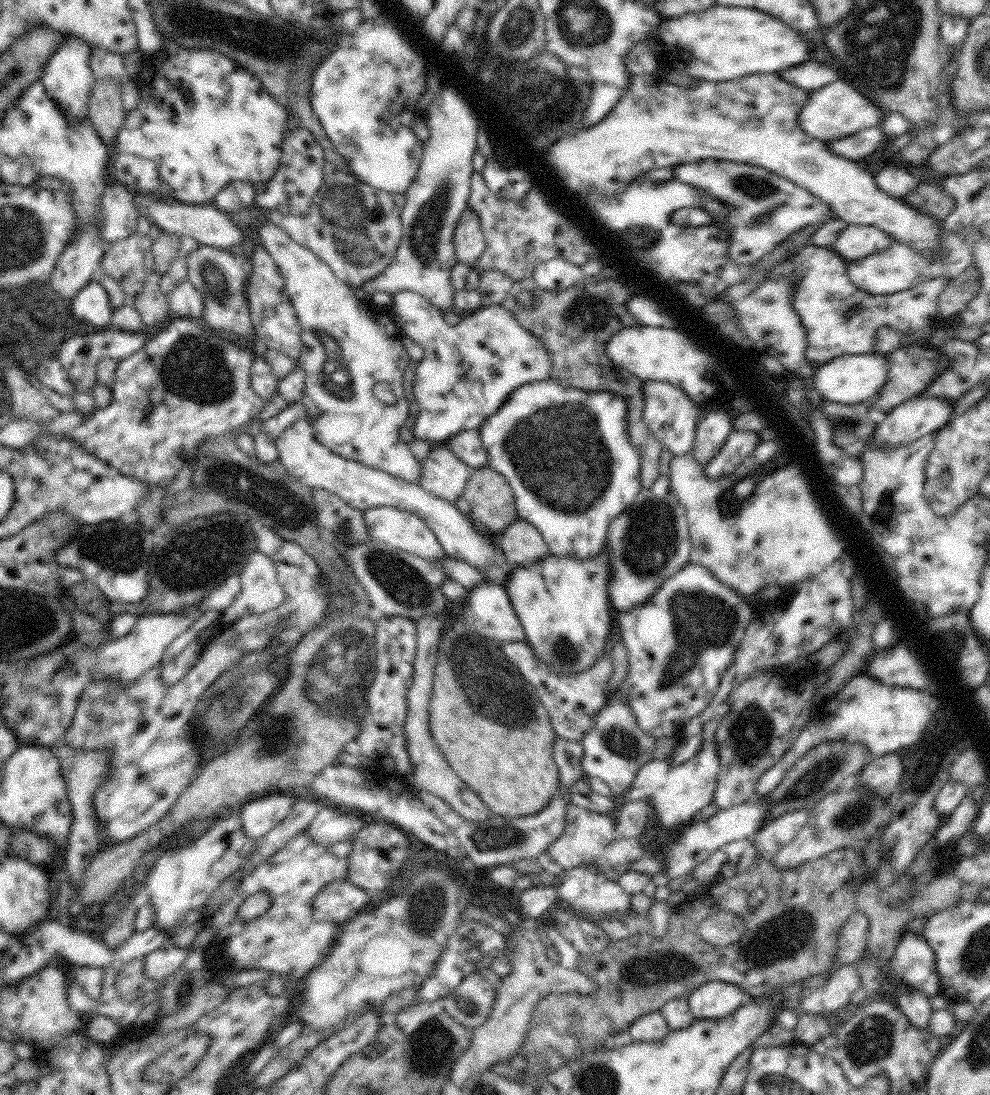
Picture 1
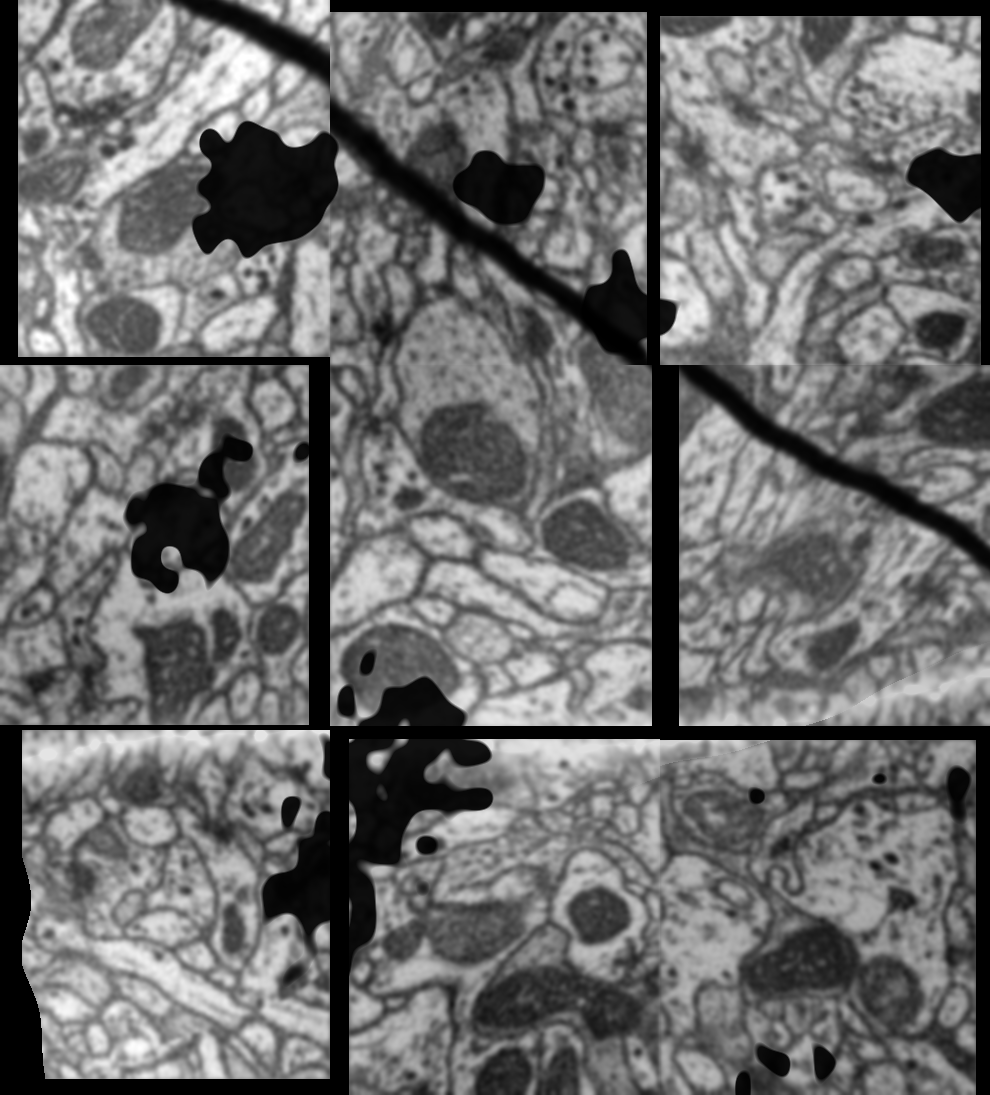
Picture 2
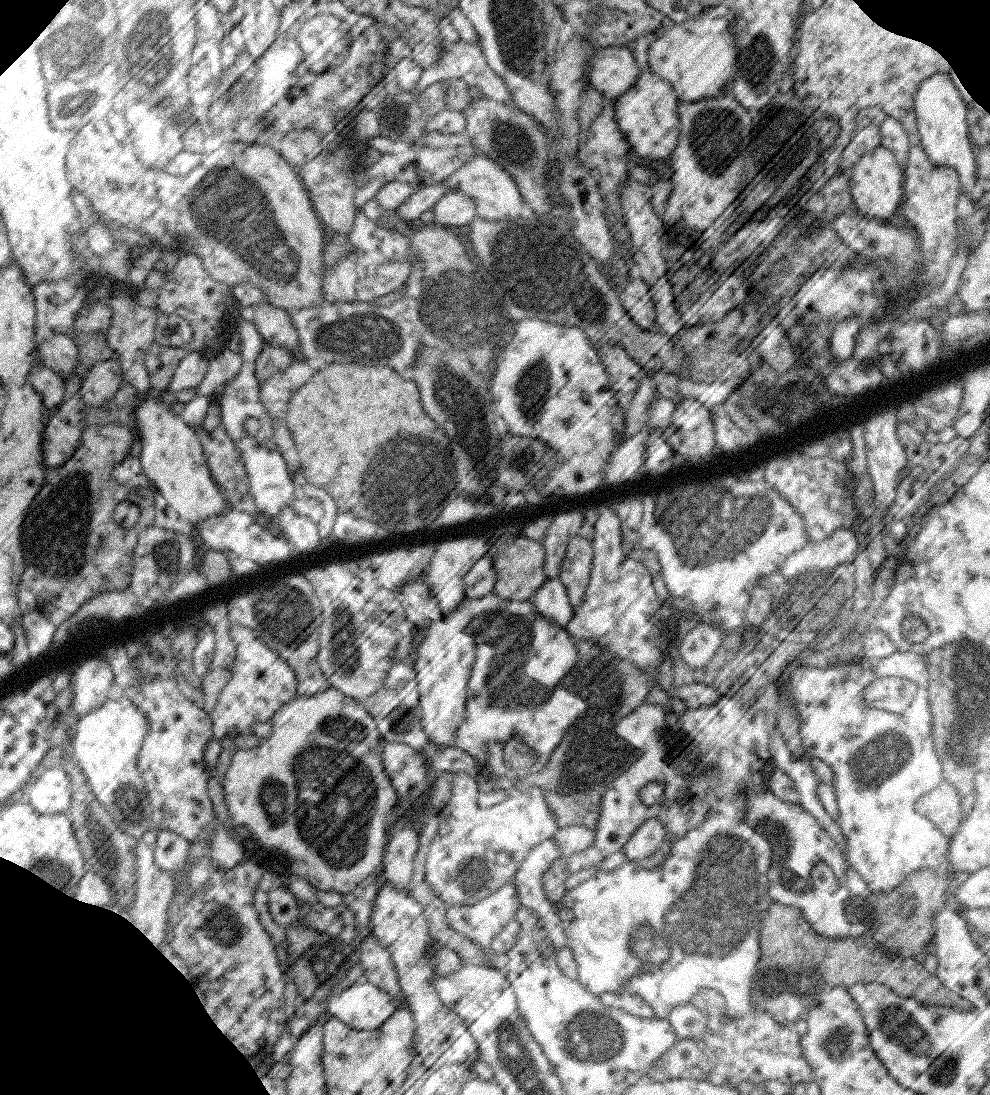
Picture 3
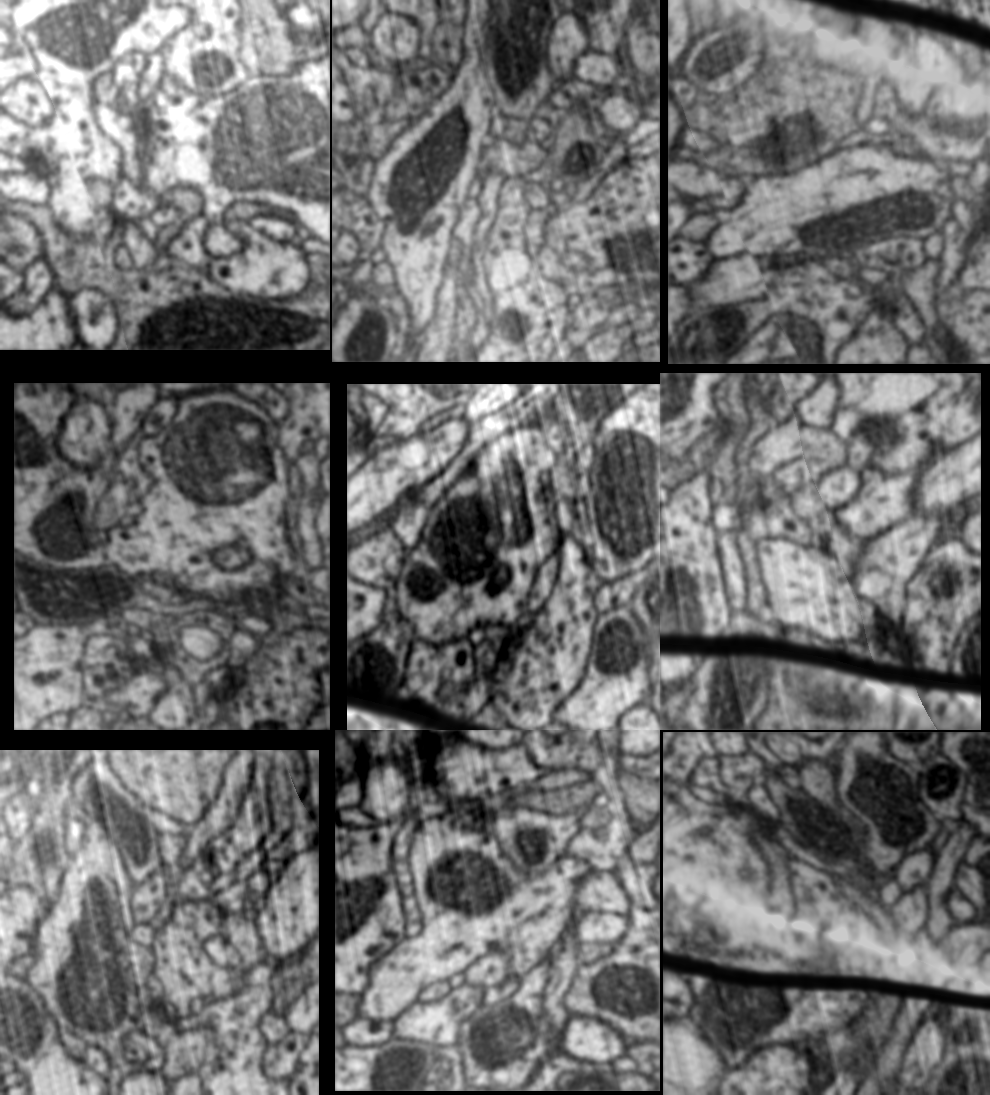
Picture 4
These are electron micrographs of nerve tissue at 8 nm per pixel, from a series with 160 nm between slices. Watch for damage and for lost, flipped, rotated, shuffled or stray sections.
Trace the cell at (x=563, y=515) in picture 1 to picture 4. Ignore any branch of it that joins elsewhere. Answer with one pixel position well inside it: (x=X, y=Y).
(x=893, y=409)

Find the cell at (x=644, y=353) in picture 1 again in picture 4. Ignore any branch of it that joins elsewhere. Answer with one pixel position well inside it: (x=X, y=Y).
(x=396, y=1085)

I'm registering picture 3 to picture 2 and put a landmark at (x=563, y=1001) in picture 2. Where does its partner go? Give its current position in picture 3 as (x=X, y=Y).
(x=845, y=958)

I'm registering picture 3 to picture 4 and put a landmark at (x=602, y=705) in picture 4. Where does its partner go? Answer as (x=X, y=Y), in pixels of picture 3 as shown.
(x=94, y=767)

